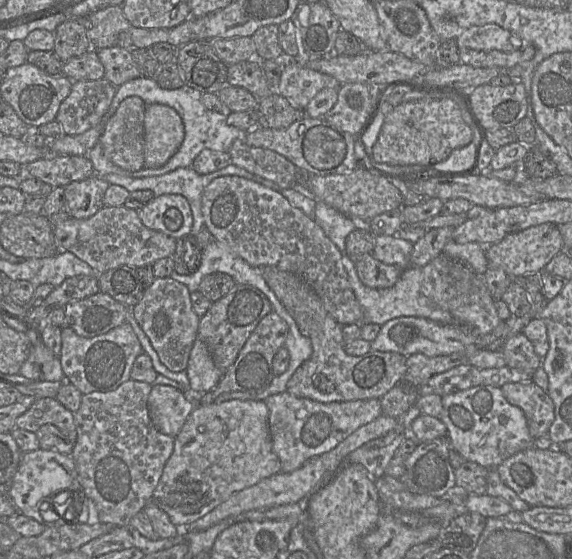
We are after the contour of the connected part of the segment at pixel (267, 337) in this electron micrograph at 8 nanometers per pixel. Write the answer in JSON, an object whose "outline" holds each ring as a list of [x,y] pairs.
{"outline":[[[274,310],[263,317],[246,343],[240,350],[236,361],[228,368],[219,383],[211,390],[203,393],[201,405],[212,404],[223,393],[246,392],[260,393],[264,391],[275,377],[273,359],[280,348],[285,344],[288,336],[288,325]]]}

